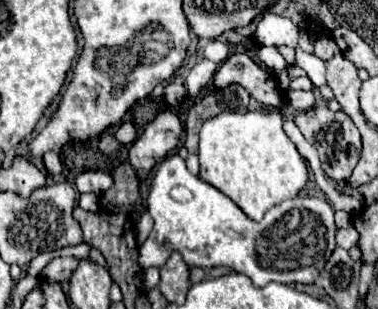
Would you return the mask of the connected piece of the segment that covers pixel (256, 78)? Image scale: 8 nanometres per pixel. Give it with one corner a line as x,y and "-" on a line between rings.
235,53
223,65
217,69
213,77
215,87
227,87
231,83
243,85
249,95
269,107
281,109
285,105
285,95
279,91
279,85
275,81
275,75
271,75
267,69
261,69
249,55

